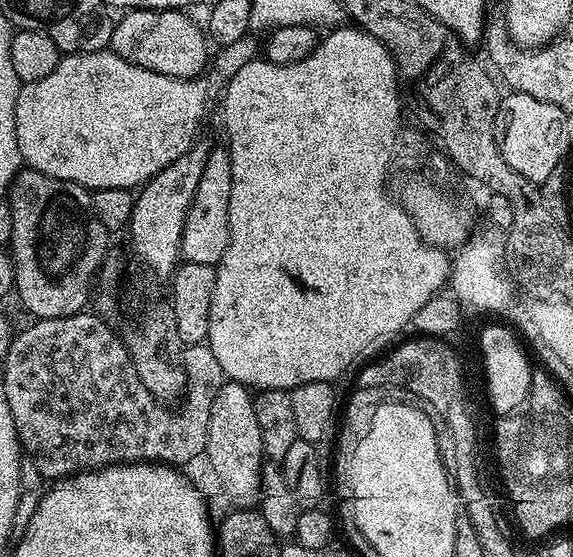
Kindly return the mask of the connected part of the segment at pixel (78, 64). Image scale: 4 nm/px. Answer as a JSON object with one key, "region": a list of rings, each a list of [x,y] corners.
{"region":[[[248,34],[244,38],[236,38],[236,42],[219,47],[218,53],[213,53],[212,59],[209,61],[208,67],[201,76],[194,77],[193,80],[181,80],[180,78],[172,78],[164,74],[156,74],[154,70],[144,70],[144,66],[136,66],[132,62],[128,62],[124,58],[120,58],[115,52],[103,50],[100,52],[76,52],[66,54],[59,59],[56,70],[52,70],[52,74],[47,74],[45,78],[40,78],[40,82],[28,82],[21,85],[18,89],[18,97],[16,98],[16,142],[20,146],[20,154],[27,167],[36,169],[38,173],[46,174],[48,177],[60,178],[62,181],[72,181],[95,192],[100,189],[135,189],[141,187],[172,162],[176,162],[176,158],[180,158],[180,154],[184,154],[190,148],[192,143],[190,132],[194,132],[198,128],[198,123],[206,116],[206,111],[210,108],[210,103],[217,101],[222,93],[226,91],[226,84],[232,78],[232,74],[236,74],[236,70],[240,70],[245,64],[253,64],[260,56],[260,40],[257,35]]]}

